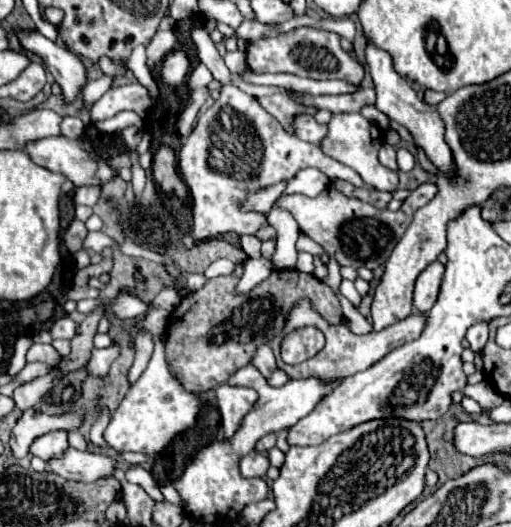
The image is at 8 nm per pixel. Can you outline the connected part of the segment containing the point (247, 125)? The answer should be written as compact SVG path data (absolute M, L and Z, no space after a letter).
M203 27L193 29L191 37L197 45L199 61L207 65L207 69L213 73L213 79L221 83L221 95L213 103L213 107L209 107L199 117L195 129L179 151L179 171L189 185L193 205L193 235L183 237L185 245L189 245L187 241L193 243L197 239L211 239L227 231L243 235L257 233L259 229L267 227L267 215L261 215L259 211L241 211L241 203L249 193L289 179L303 167L323 167L321 171L331 179L345 179L355 187L367 187L351 167L339 161L335 163L319 147L301 141L295 135L289 135L279 125L279 121L257 103L255 97L243 93L237 85L233 85L223 57L217 53L215 43Z

